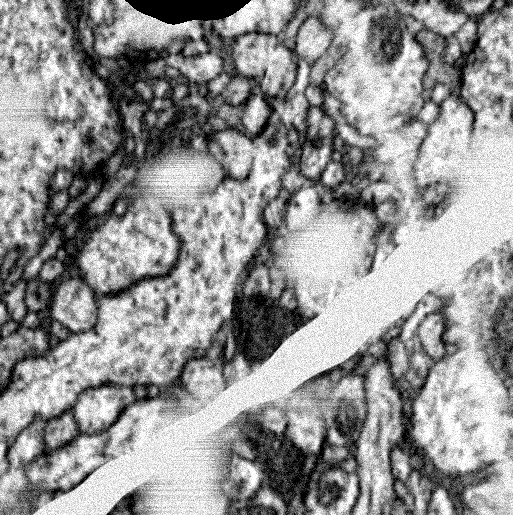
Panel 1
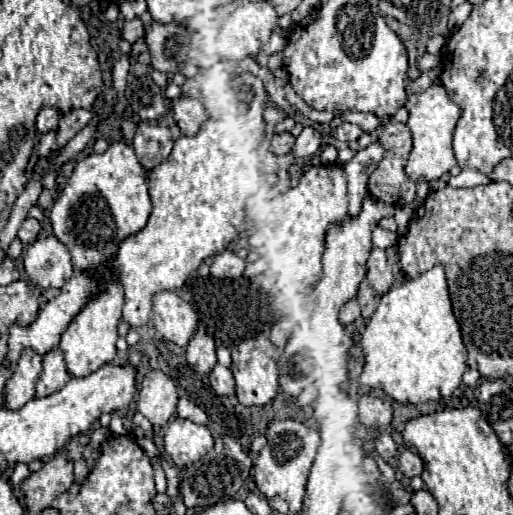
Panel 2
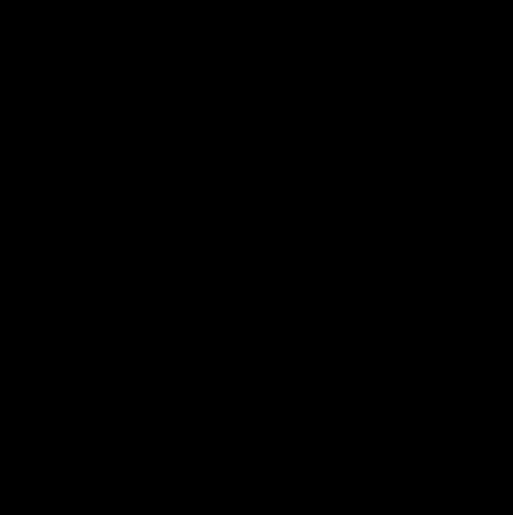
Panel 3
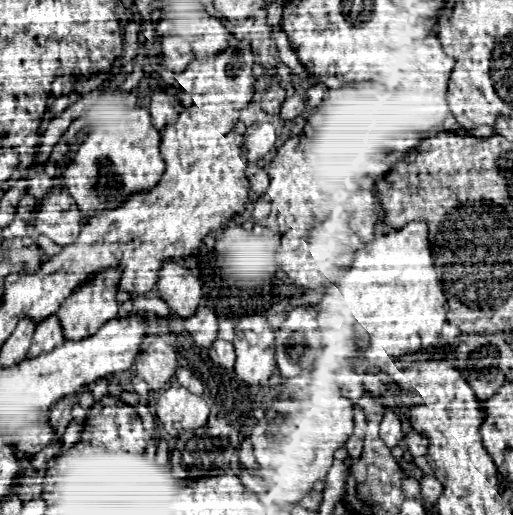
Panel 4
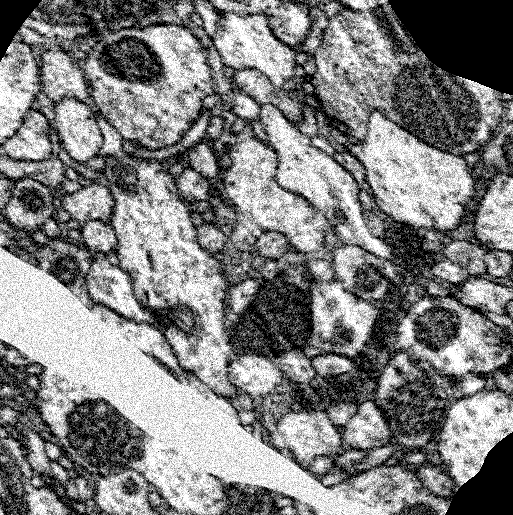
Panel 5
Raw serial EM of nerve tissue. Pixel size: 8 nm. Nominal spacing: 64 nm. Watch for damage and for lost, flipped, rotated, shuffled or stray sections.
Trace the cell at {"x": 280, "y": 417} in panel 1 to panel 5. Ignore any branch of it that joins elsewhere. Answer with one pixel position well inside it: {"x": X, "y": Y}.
{"x": 331, "y": 365}

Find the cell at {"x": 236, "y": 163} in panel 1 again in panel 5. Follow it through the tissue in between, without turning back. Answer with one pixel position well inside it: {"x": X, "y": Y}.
{"x": 98, "y": 201}

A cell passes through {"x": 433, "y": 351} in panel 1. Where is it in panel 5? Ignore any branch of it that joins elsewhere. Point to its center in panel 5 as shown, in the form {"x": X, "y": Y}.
{"x": 347, "y": 160}

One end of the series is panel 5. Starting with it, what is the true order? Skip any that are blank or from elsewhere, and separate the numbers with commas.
5, 2, 4, 1

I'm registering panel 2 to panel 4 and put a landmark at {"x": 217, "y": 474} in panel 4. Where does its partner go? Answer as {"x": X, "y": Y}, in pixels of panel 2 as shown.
{"x": 228, "y": 503}

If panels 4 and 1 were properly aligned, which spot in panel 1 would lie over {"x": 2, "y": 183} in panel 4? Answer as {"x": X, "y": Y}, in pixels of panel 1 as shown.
{"x": 10, "y": 274}

